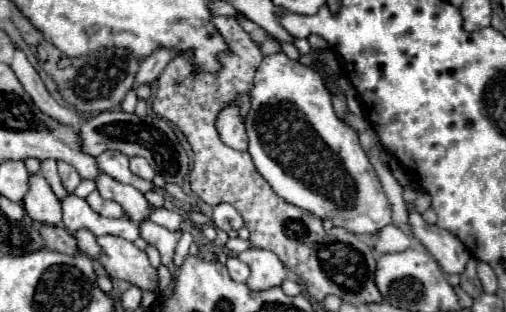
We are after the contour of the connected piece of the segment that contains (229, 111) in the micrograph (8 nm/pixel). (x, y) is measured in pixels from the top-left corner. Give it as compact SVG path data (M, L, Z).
M236 98L230 100L224 108L220 108L216 116L216 130L224 144L228 144L234 150L246 150L248 136L244 130L244 122L242 122L240 106Z

